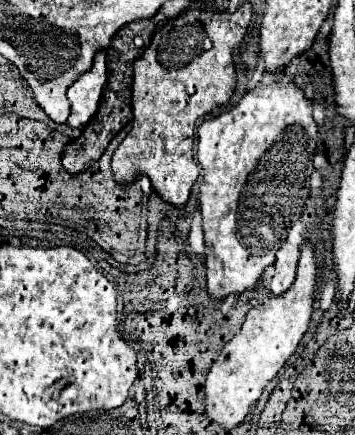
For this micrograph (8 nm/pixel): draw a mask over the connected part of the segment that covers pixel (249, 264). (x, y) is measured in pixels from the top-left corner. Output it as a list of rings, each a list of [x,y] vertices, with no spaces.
[[[282,74],[272,84],[258,84],[256,88],[248,90],[236,106],[218,114],[216,118],[204,120],[198,126],[198,154],[196,156],[198,156],[198,162],[204,170],[204,180],[202,180],[200,192],[198,192],[198,204],[202,208],[202,218],[204,218],[202,228],[204,228],[204,240],[206,240],[206,284],[208,284],[208,292],[212,298],[226,298],[230,294],[242,294],[244,290],[252,288],[256,284],[256,280],[262,276],[262,272],[274,262],[274,254],[280,248],[280,244],[286,242],[286,236],[288,236],[292,222],[300,218],[304,204],[306,204],[306,198],[310,196],[308,186],[310,186],[310,174],[314,172],[312,160],[316,154],[316,136],[318,136],[318,126],[312,118],[312,108],[314,108],[314,102],[306,96],[306,92],[294,80],[284,82],[284,74]]]

